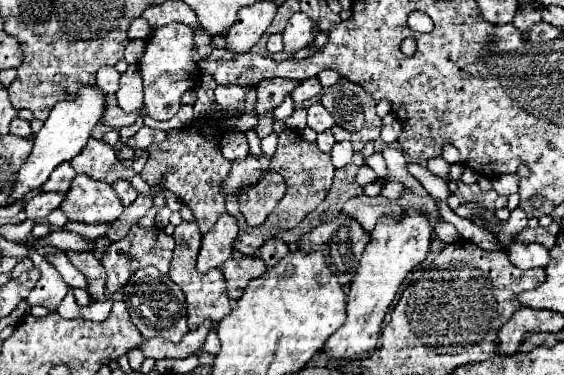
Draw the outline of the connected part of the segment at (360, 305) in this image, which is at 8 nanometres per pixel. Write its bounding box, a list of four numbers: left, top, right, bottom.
[324,209,432,359]

